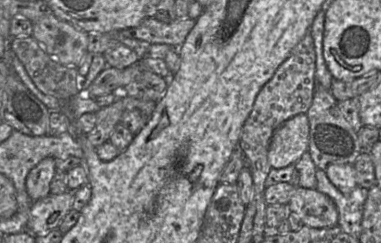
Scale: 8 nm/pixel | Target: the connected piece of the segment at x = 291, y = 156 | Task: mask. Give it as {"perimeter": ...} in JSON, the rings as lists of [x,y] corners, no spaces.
{"perimeter":[[[305,113],[283,122],[274,132],[268,150],[268,162],[274,169],[295,164],[309,149],[310,125]]]}

